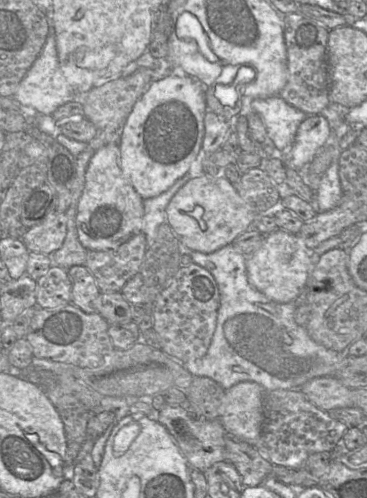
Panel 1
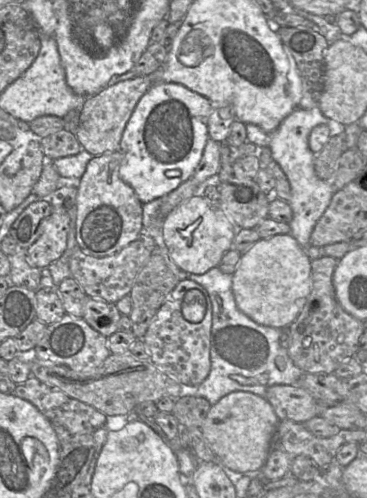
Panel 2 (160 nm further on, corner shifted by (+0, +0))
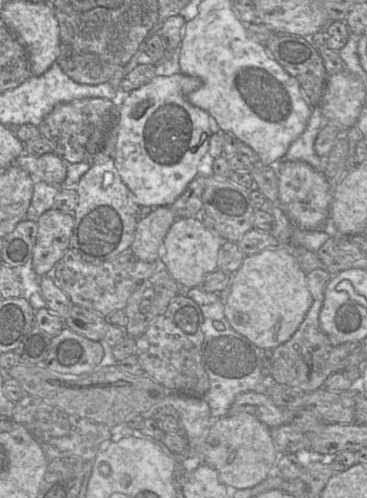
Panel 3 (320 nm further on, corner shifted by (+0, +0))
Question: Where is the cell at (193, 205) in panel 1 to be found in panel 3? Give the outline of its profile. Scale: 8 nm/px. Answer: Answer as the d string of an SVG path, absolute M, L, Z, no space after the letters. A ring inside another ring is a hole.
M200 217L178 218L163 240L159 263L181 286L181 291L200 286L205 277L217 269L218 253L223 241Z

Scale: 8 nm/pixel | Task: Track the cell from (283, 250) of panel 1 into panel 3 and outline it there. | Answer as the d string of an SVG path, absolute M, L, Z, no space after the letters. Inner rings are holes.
M281 245L245 256L229 287L220 294L233 330L265 351L274 350L293 336L313 302L307 273L296 255Z

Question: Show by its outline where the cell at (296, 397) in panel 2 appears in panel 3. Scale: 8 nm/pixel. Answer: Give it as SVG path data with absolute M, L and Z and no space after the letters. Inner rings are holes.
M248 391L239 394L231 407L229 414L246 412L255 416L270 429L288 424L294 412L276 406L264 392Z

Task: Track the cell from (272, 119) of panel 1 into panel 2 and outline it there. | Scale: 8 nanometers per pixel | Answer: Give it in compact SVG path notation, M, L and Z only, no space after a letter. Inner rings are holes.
M319 106L311 109L296 108L271 133L263 131L255 124L245 124L247 142L259 147L270 147L273 159L287 176L291 188L288 203L293 211L293 217L289 223L290 234L304 249L310 246L309 241L312 231L329 206L335 193L330 181L325 181L317 176L314 168L315 154L309 148L310 132L315 126L320 124L329 126L331 138L340 134L344 129L344 125L326 117Z

